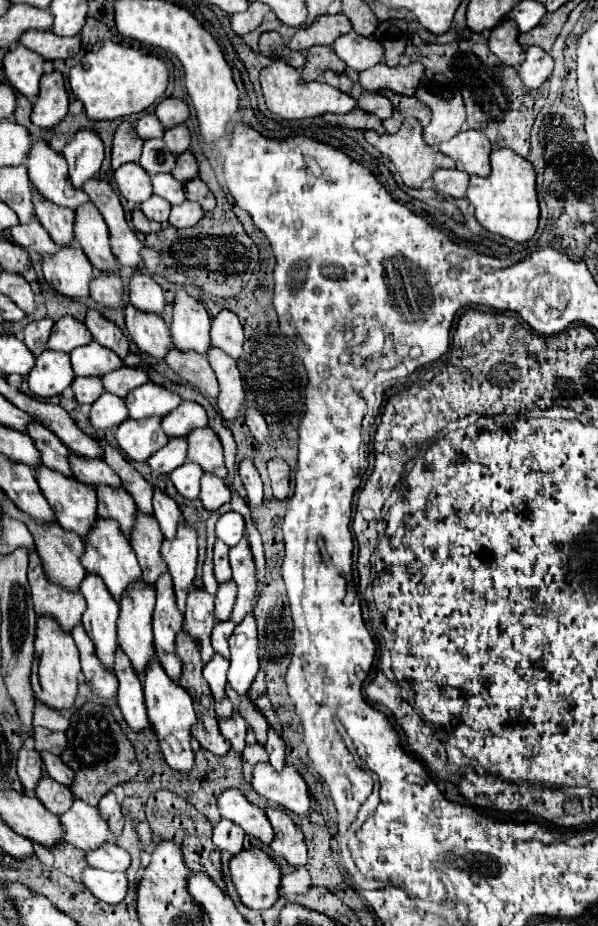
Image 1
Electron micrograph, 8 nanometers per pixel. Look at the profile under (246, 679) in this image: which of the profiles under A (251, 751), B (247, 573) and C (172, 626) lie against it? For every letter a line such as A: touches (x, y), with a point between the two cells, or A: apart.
A: apart
B: touches (243, 618)
C: apart

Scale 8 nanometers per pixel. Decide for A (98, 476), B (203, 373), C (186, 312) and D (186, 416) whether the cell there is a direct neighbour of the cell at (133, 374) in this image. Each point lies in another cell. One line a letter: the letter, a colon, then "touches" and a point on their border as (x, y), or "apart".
A: apart
B: apart
C: apart
D: apart

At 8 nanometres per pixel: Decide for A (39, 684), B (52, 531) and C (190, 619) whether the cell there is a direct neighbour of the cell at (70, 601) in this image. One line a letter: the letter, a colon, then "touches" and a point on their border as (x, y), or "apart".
A: touches (56, 620)
B: touches (49, 577)
C: apart

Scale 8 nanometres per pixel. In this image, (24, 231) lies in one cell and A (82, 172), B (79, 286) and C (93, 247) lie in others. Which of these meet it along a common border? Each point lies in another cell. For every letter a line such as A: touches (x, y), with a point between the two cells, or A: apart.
A: apart
B: touches (49, 254)
C: apart

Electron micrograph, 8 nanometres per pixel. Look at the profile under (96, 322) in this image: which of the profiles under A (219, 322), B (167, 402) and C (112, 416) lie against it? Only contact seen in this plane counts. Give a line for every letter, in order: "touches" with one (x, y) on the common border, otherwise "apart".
A: apart
B: apart
C: apart

